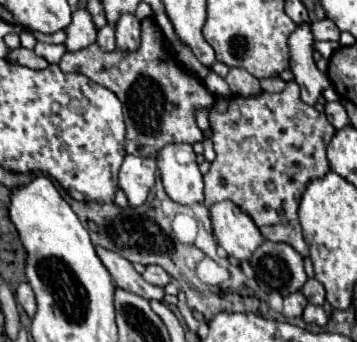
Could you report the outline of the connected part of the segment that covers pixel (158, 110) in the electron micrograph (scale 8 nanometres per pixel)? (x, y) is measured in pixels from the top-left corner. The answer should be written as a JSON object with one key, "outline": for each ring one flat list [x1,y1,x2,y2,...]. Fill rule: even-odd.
{"outline":[[153,18,141,20,141,44,137,52,121,52,119,48,113,52,101,52,95,42,89,48,67,52,61,58,59,68,63,72,85,74,89,80,117,94,125,112,127,154,157,156,157,152,167,144,195,144,203,140,203,132,195,122,195,110,199,106,213,106,215,96,187,68,181,68,171,52,165,50,163,32]]}

